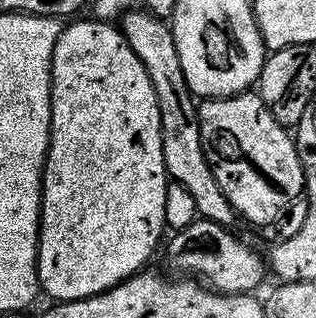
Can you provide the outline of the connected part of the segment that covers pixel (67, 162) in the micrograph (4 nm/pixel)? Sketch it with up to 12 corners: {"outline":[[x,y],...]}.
{"outline":[[61,29],[36,257],[56,302],[151,263],[170,183],[142,60]]}

